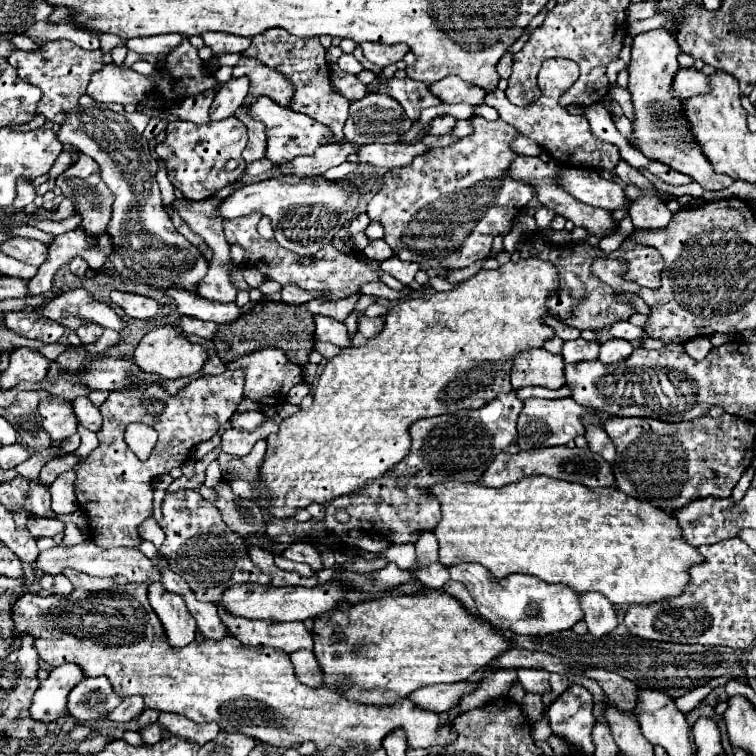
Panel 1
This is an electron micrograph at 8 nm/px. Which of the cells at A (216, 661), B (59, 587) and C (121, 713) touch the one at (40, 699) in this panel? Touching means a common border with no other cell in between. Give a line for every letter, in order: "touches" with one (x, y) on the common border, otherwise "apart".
A: touches (75, 664)
B: apart
C: apart

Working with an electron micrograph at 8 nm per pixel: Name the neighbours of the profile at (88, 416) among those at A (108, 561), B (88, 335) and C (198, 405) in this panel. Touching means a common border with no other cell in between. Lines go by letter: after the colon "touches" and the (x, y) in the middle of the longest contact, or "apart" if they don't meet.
A: apart
B: apart
C: touches (102, 418)

